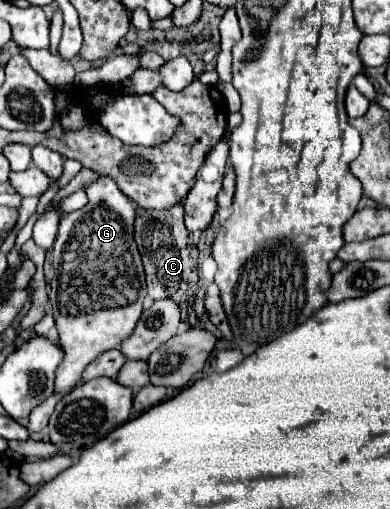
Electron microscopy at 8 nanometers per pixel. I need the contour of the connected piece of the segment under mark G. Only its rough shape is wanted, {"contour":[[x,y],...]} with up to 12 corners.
{"contour":[[111,177],[53,245],[55,391],[127,339],[147,293]]}

